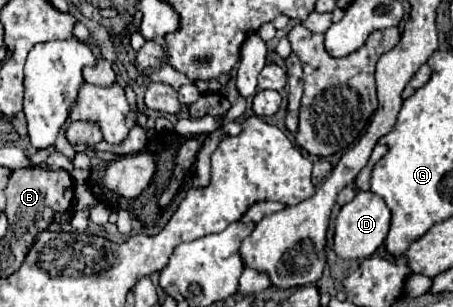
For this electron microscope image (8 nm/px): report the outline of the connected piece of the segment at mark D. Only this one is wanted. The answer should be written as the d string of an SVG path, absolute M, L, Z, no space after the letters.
M358 192L352 202L342 206L334 224L334 252L346 260L362 260L374 254L376 248L386 240L390 230L390 210L374 192Z

